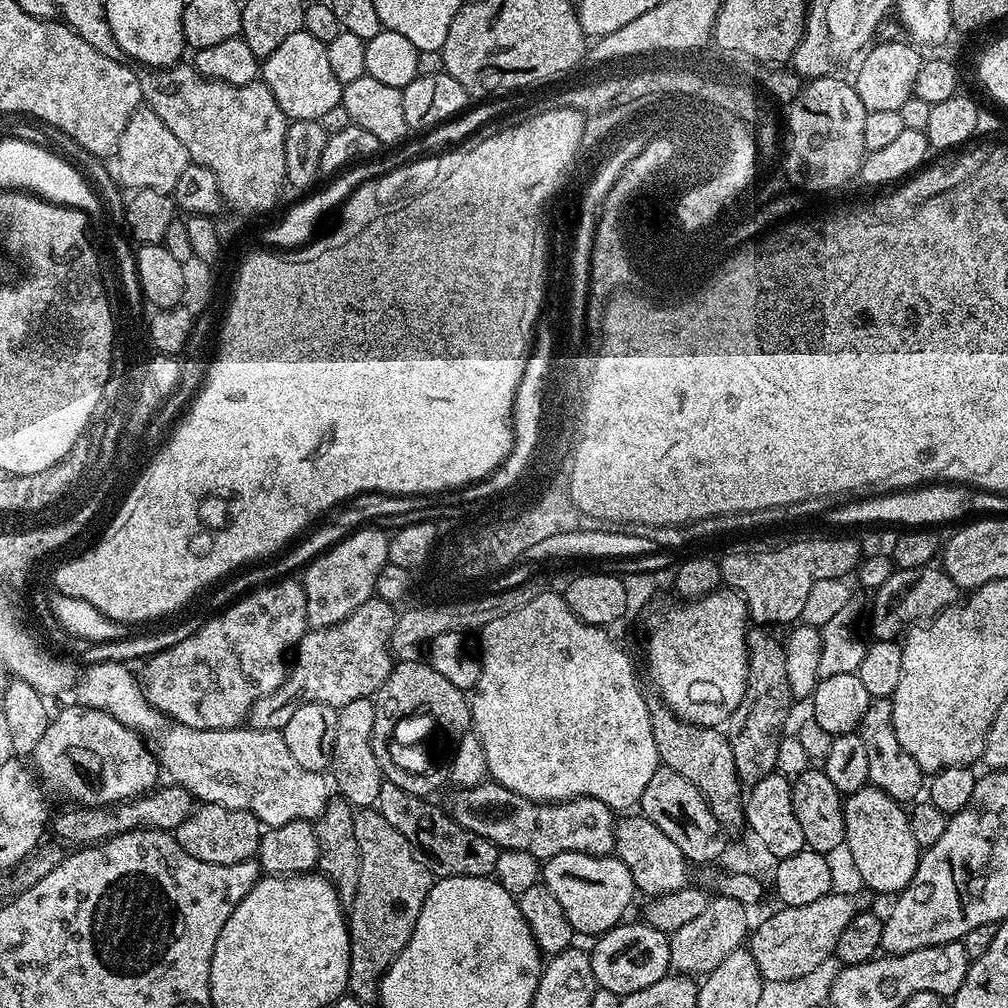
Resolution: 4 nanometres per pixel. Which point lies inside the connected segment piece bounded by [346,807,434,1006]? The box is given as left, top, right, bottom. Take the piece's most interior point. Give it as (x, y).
(393, 881)

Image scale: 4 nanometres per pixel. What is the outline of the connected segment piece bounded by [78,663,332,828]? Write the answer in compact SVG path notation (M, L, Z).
M98 663L85 667L78 690L79 703L110 713L118 722L144 737L165 775L191 793L195 801L222 804L228 809L246 809L268 828L286 822L319 819L332 798L329 779L321 772L299 766L279 729L241 726L198 730L171 722L148 703L143 689L134 690L129 668L127 663Z

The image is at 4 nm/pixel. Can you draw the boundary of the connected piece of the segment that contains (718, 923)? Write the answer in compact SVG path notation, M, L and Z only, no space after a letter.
M713 895L709 899L706 910L702 910L702 914L698 914L698 918L693 918L691 922L686 922L686 926L671 933L668 942L672 959L671 967L683 975L704 978L731 951L745 943L750 932L748 912L749 909L732 896Z

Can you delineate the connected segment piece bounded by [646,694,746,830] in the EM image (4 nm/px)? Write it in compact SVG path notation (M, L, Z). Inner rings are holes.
M646 695L646 706L650 710L650 730L654 730L654 746L658 746L661 765L674 770L674 774L682 774L686 782L694 782L694 786L698 786L721 829L743 829L746 824L746 792L736 772L734 750L730 750L727 735L719 727L703 728L700 724L691 724L689 720L675 716L659 695Z

